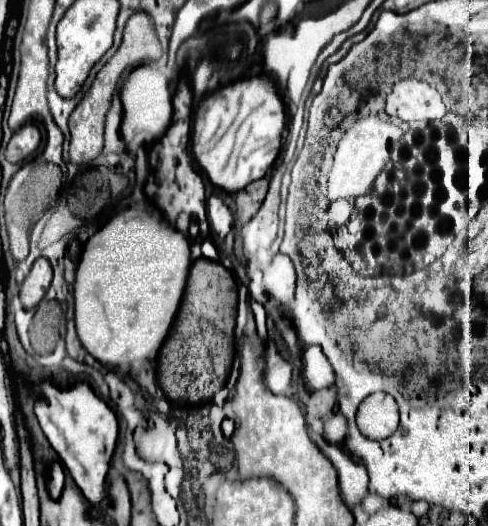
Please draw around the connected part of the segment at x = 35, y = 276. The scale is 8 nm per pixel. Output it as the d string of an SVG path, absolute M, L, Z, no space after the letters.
M38 258L30 268L30 274L18 286L18 298L22 302L22 308L32 310L44 298L50 282L52 282L50 262L46 258Z

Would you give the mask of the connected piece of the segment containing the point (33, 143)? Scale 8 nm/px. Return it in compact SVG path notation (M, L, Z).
M24 124L20 126L8 146L6 146L6 158L16 164L16 162L22 162L26 156L30 156L40 144L40 130L34 126L34 124Z

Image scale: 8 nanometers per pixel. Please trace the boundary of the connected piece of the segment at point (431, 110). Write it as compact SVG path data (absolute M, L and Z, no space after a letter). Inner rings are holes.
M420 80L396 82L386 98L386 114L398 116L404 122L434 120L446 112L444 102L432 86Z

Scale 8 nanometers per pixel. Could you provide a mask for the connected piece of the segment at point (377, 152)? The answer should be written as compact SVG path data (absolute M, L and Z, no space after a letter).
M366 116L366 118L356 120L338 144L330 178L328 178L328 198L334 202L338 198L350 200L350 198L368 194L372 190L376 176L384 170L386 162L390 160L392 146L402 138L402 134L404 132L398 126L384 122L376 116Z

